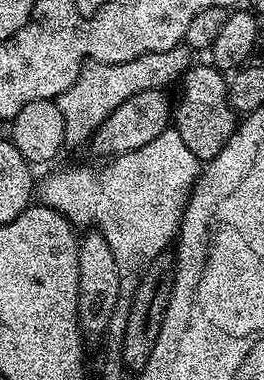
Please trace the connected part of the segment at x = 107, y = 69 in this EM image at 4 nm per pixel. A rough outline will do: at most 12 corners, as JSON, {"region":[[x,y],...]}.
{"region":[[189,46],[92,62],[56,99],[66,146],[87,145],[136,92],[166,90]]}

